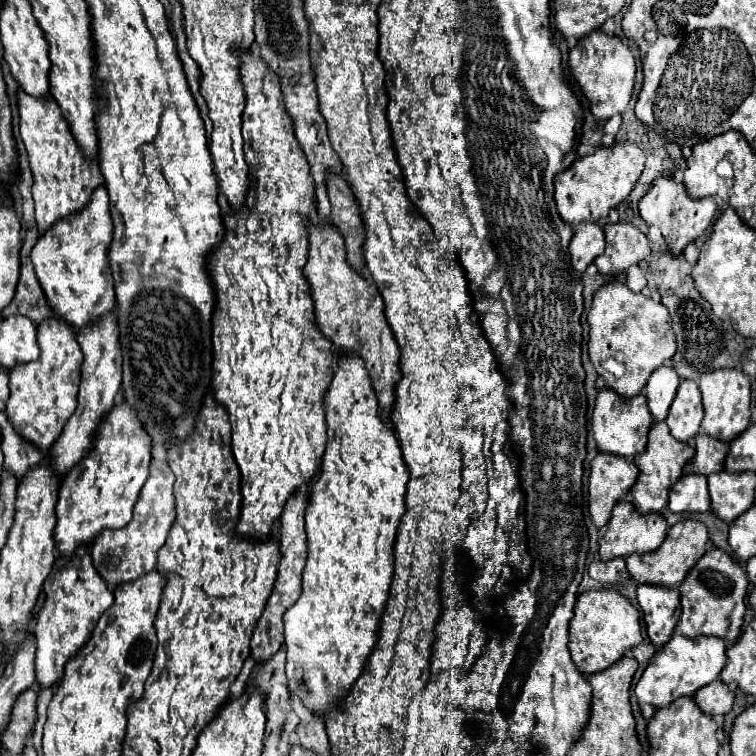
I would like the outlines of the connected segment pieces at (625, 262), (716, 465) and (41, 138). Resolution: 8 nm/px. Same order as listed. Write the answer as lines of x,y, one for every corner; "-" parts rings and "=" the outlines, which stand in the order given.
610,223
604,227
606,249
594,261
602,275
616,275
650,255
646,235
630,223
=
698,433
696,435
696,455
684,467
684,475
690,475
690,473
712,475
712,473
722,471
728,449
730,449
730,445
726,445
724,441
=
18,89
18,109
20,109
20,137
28,151
28,161
34,177
32,197
36,209
36,223
40,233
52,227
52,223
64,215
80,211
92,191
102,185
102,173
98,169
98,161
86,161
82,157
82,149
74,141
70,133
68,121
62,117
54,97
30,97
22,89

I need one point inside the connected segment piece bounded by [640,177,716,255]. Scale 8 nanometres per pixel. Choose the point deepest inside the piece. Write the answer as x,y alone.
681,219

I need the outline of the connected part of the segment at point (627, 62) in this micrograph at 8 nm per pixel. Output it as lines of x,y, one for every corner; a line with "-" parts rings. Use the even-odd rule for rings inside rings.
600,29
590,33
590,37
582,37
578,45
570,51
570,71
574,79
580,83
582,93
590,101
590,111
596,119
606,121
614,113
622,113
632,97
636,61
628,45
624,45
618,37
610,37

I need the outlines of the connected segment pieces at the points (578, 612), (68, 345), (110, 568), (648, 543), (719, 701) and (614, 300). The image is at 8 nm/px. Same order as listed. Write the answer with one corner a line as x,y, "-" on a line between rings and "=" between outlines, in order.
586,591
574,605
574,617
570,621
570,653
580,673
594,675
612,667
628,649
642,641
638,609
618,591
=
46,319
38,325
38,345
40,357
36,361
14,365
14,369
8,371
10,399
6,413
22,437
32,441
38,449
48,451
76,409
82,351
74,329
70,329
62,319
=
152,459
150,477
140,491
132,521
122,529
102,529
102,533
98,533
98,541
94,541
92,545
92,561
100,577
108,583
108,587
134,581
156,567
156,553
164,545
168,531
176,519
172,487
174,473
168,467
168,463
=
618,501
614,505
612,517
608,521
608,533
600,539
600,551
598,551
600,559
610,561
614,557
628,557
632,553
654,551
666,539
666,531
668,531
668,523
666,523
666,519
662,515
658,515
658,513
640,515
630,501
=
716,679
710,685
704,685
702,689
698,689
698,693
694,695
694,701
706,715
716,715
716,713
724,715
732,709
734,693
726,683
=
618,281
602,285
594,293
594,303
588,313
588,325
590,325
590,341
588,341
590,361
596,373
606,381
606,387
614,389
622,397
636,397
638,393
642,393
652,371
664,365
664,361
668,361
676,353
676,337
672,331
668,309
662,303
644,297
642,293
630,291
624,283

